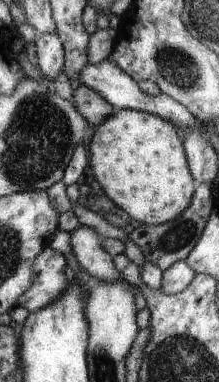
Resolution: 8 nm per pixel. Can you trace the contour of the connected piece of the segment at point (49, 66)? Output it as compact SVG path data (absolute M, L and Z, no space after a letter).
M36 33L35 36L38 70L45 76L48 83L62 74L65 63L65 50L60 37L48 33Z

